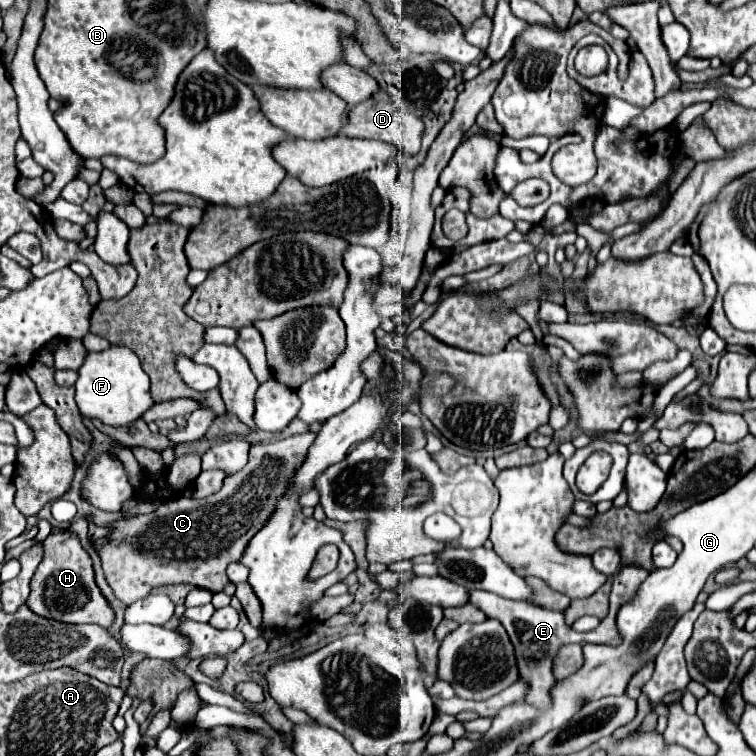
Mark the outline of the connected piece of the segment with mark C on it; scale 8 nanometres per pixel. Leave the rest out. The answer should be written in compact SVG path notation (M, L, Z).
M304 432L278 442L254 444L248 464L232 478L226 478L220 492L204 500L174 496L150 514L114 522L112 542L100 550L100 560L116 598L132 604L158 586L180 582L220 592L230 582L226 576L228 564L244 554L248 542L276 512L278 502L290 494L292 478L314 440L314 432Z

